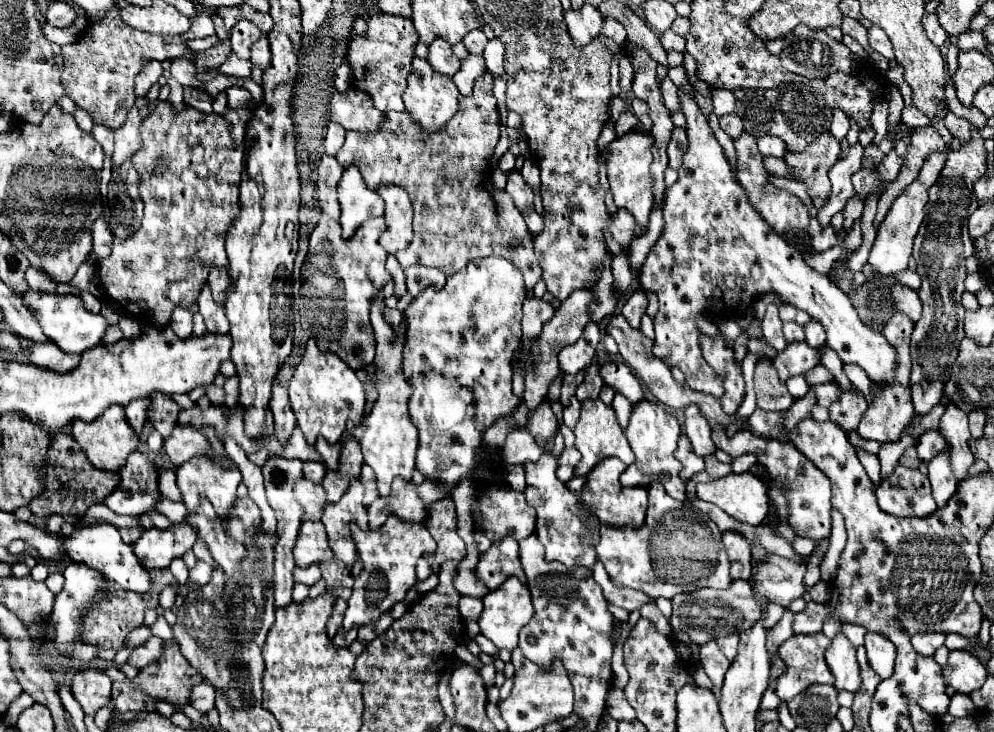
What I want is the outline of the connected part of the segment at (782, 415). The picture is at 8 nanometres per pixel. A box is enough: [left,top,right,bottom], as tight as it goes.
[747,392,815,440]

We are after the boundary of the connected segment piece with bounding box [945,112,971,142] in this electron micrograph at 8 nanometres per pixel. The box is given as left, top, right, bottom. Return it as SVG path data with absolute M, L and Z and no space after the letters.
M947 114L945 116L945 124L949 126L949 132L961 132L961 134L957 134L957 138L961 140L961 142L969 142L969 128L971 128L971 124L967 122L967 120L963 120L963 118L957 118L955 114Z

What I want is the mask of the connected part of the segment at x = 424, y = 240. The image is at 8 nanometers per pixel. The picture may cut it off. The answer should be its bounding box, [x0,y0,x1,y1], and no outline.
[335,72,541,290]

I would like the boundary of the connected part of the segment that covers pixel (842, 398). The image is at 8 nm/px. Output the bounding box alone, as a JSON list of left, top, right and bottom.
[829,386,867,432]

